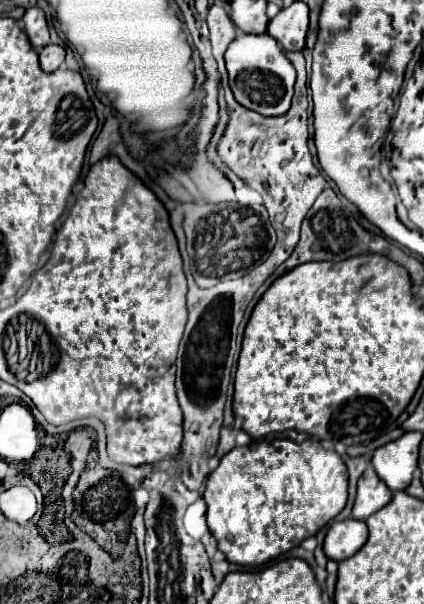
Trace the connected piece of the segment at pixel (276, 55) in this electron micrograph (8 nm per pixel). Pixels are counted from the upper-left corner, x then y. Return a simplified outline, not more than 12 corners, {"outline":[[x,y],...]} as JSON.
{"outline":[[238,33],[226,49],[234,97],[290,109],[296,71],[276,39]]}

